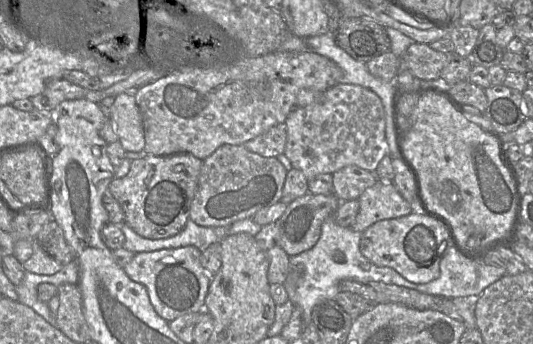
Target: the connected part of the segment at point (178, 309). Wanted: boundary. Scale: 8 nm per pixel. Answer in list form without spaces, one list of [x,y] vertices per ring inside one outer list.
[[[195,246],[161,249],[135,253],[123,268],[128,277],[143,284],[155,311],[168,322],[189,313],[202,312],[208,293],[211,276],[203,268],[201,251]]]

